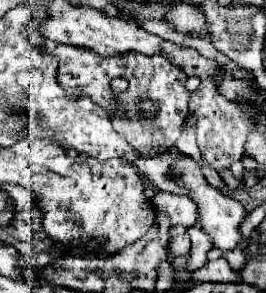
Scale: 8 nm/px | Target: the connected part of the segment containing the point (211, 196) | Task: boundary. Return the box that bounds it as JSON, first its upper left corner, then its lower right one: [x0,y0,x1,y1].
[175,157,247,251]

